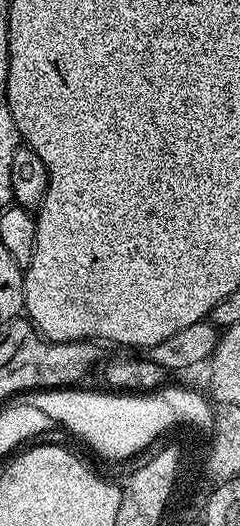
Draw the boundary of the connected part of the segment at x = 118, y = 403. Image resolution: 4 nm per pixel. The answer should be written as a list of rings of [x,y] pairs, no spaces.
[[[163,385],[156,391],[145,393],[111,393],[102,391],[78,391],[82,389],[39,389],[28,391],[21,396],[21,403],[41,409],[59,428],[67,427],[74,435],[79,435],[92,450],[106,459],[130,459],[150,447],[161,435],[174,431],[177,427],[195,427],[198,431],[209,432],[215,426],[216,407],[205,394],[193,391],[190,387],[170,387]]]

